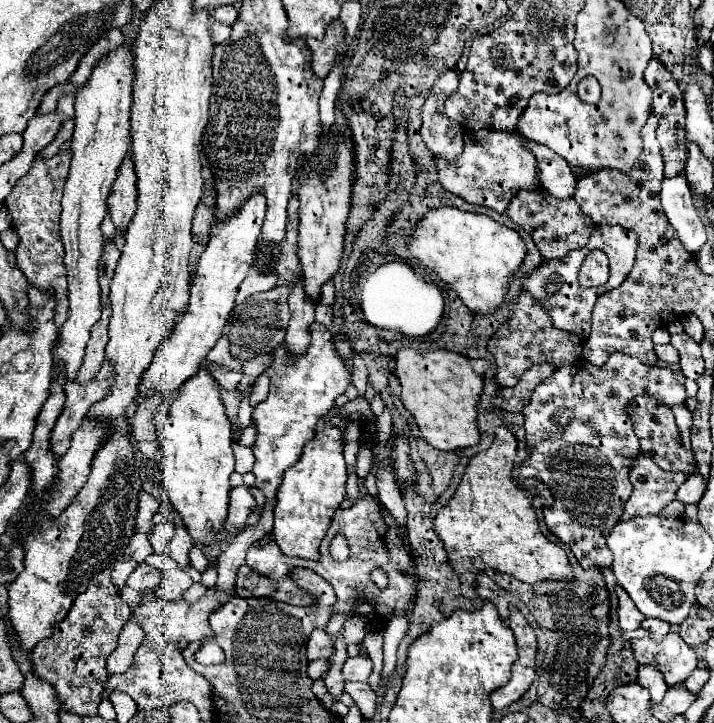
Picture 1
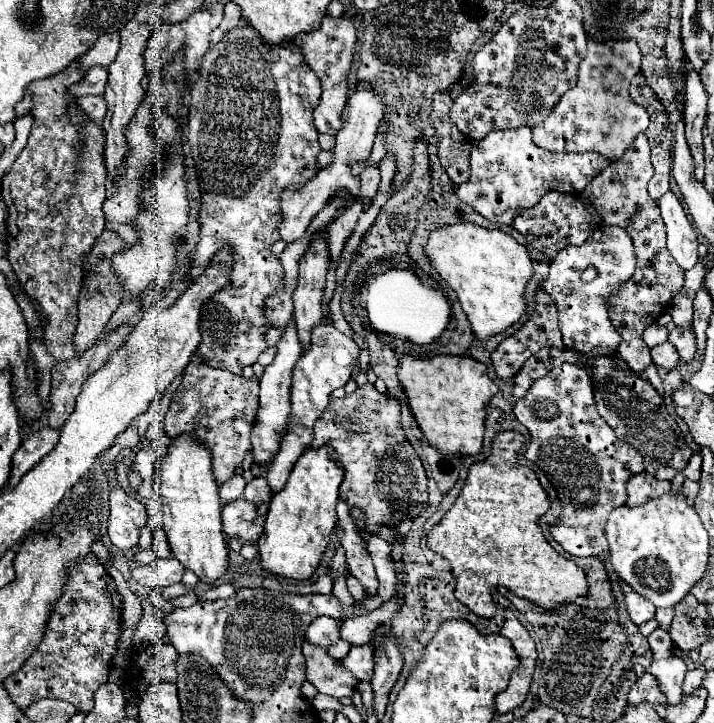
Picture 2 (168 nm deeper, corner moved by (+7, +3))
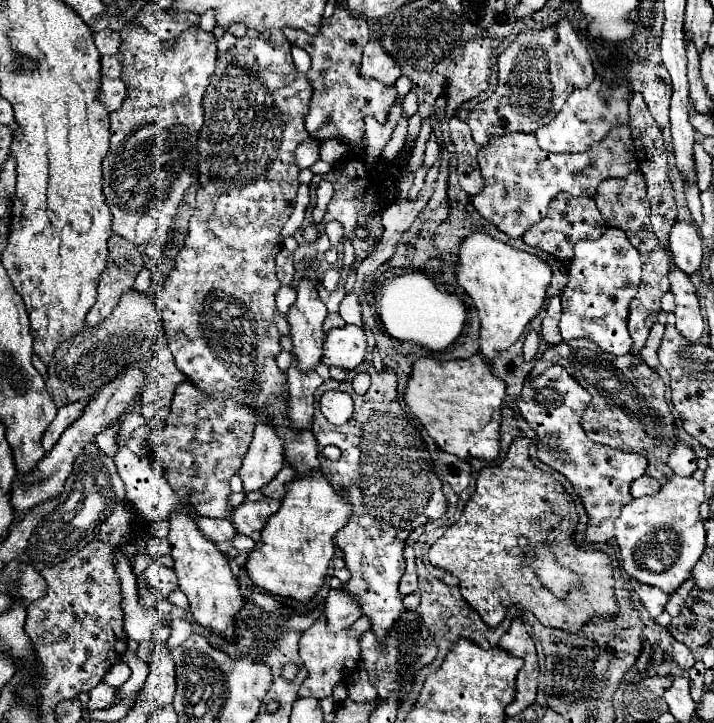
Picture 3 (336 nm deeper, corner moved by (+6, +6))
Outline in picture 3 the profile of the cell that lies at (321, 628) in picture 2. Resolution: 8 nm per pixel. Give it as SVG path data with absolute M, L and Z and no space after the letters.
M330 589L324 607L330 631L348 629L362 615L362 605L354 595L346 595L342 589Z

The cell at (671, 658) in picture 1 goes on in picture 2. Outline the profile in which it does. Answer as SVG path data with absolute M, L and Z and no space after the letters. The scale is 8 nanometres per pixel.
M663 628L653 630L649 636L649 646L653 652L653 660L647 666L647 672L651 672L657 682L661 692L667 696L669 704L679 704L683 692L683 678L687 672L685 660L673 650L673 640L669 638L669 632Z

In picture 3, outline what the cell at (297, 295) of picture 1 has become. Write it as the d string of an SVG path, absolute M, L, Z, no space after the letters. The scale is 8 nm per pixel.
M262 415L254 429L254 439L240 467L240 479L244 483L242 493L260 491L284 465L282 439L276 435L270 419Z

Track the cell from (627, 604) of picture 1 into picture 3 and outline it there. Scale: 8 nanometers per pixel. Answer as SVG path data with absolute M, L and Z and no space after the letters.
M632 581L632 583L634 583L636 595L640 597L642 605L644 605L646 611L656 619L656 617L664 611L664 607L666 607L670 595L666 595L664 591L658 591L658 587L646 587L646 585L638 583L638 581Z

